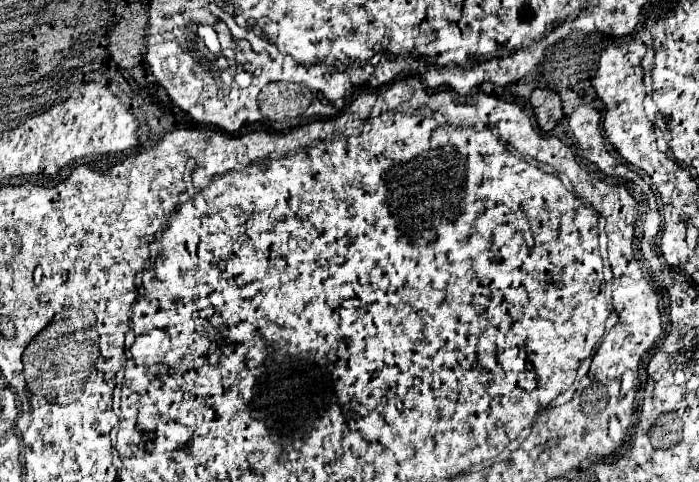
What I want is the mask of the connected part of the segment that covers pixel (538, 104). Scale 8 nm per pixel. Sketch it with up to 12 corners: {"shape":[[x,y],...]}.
{"shape":[[535,89],[531,105],[543,131],[563,117],[561,99],[551,89]]}

